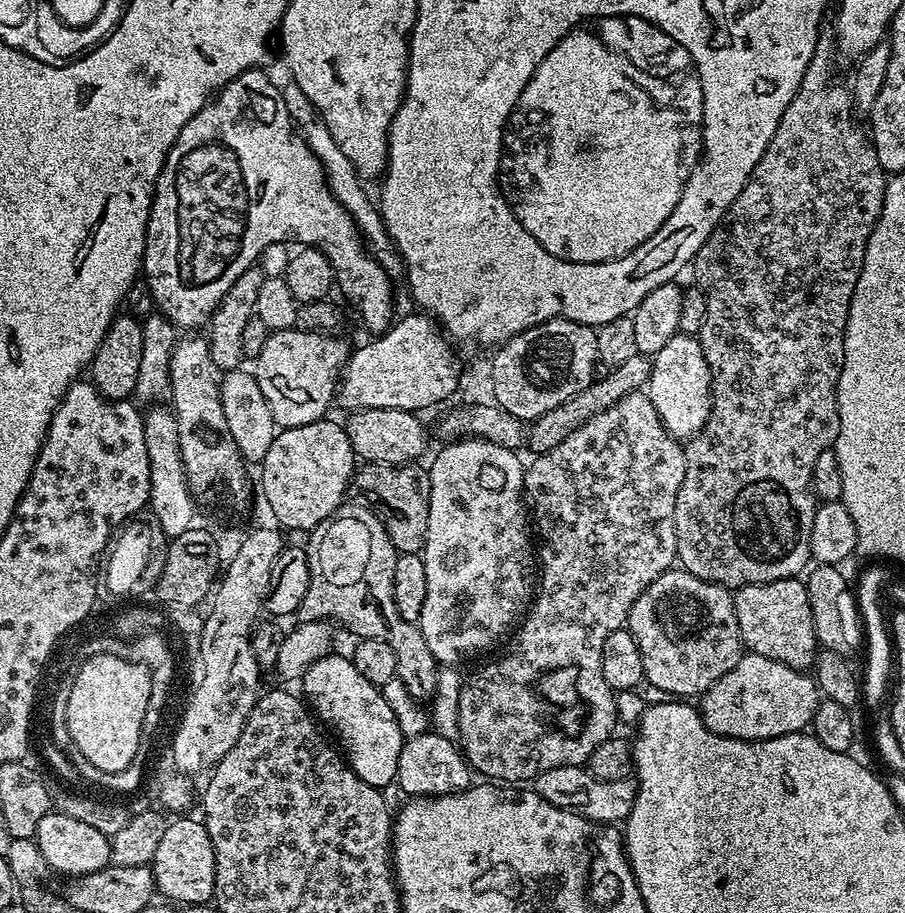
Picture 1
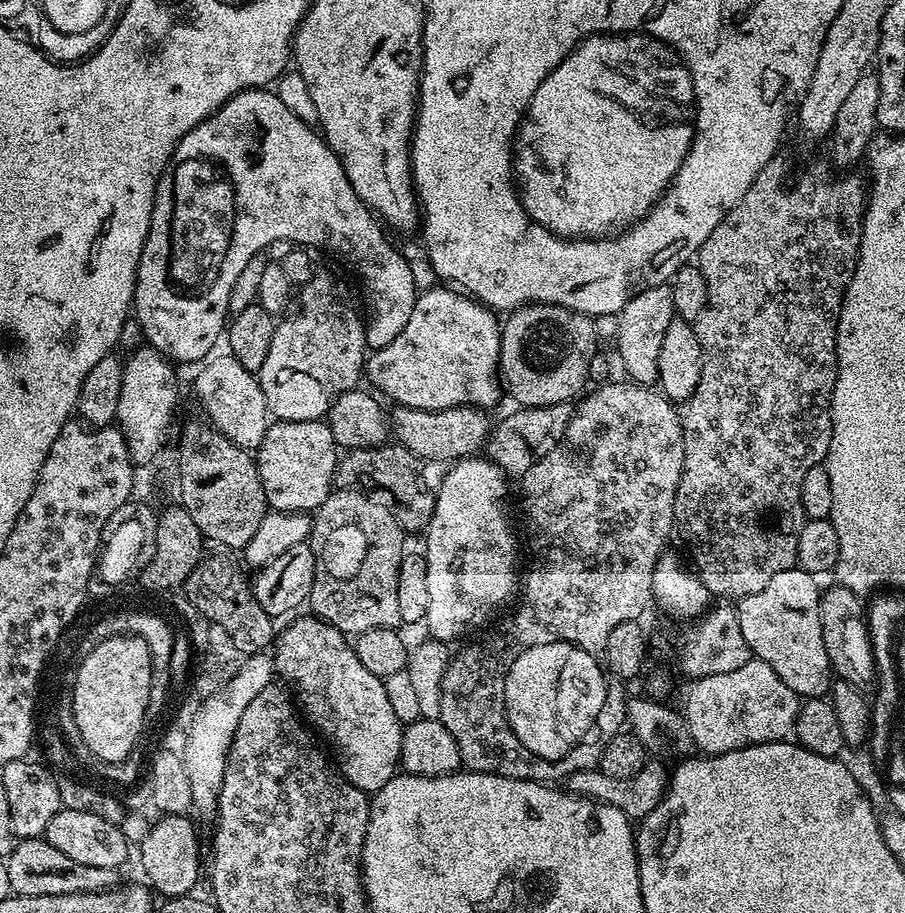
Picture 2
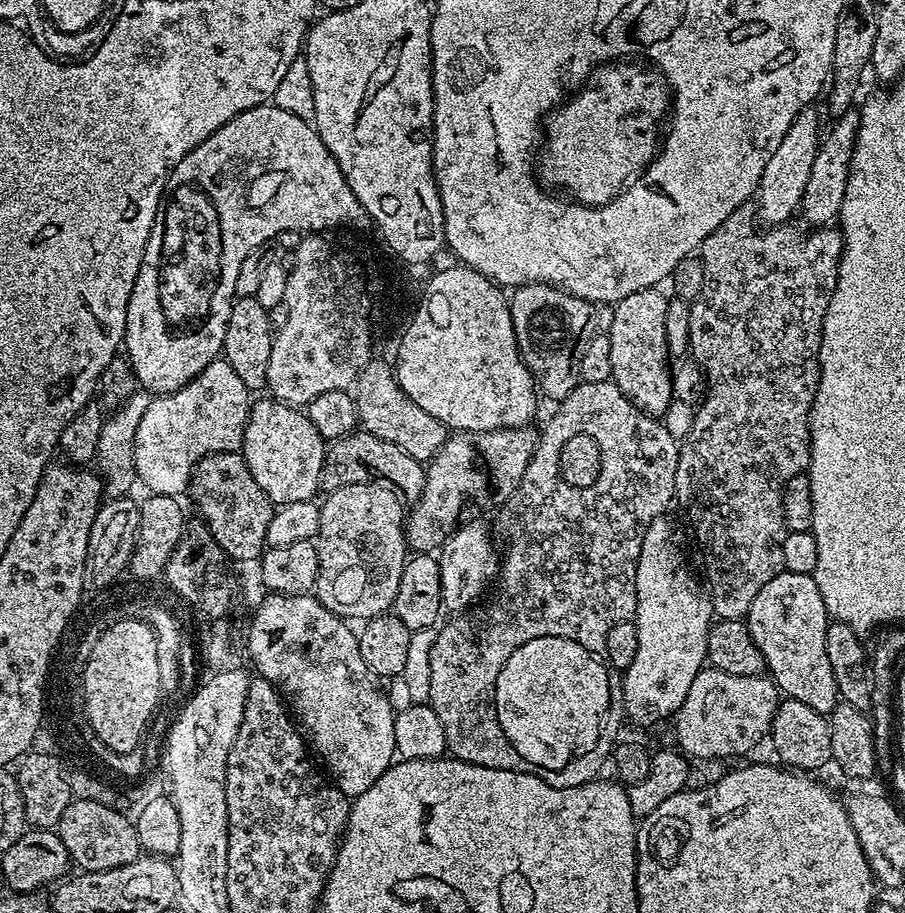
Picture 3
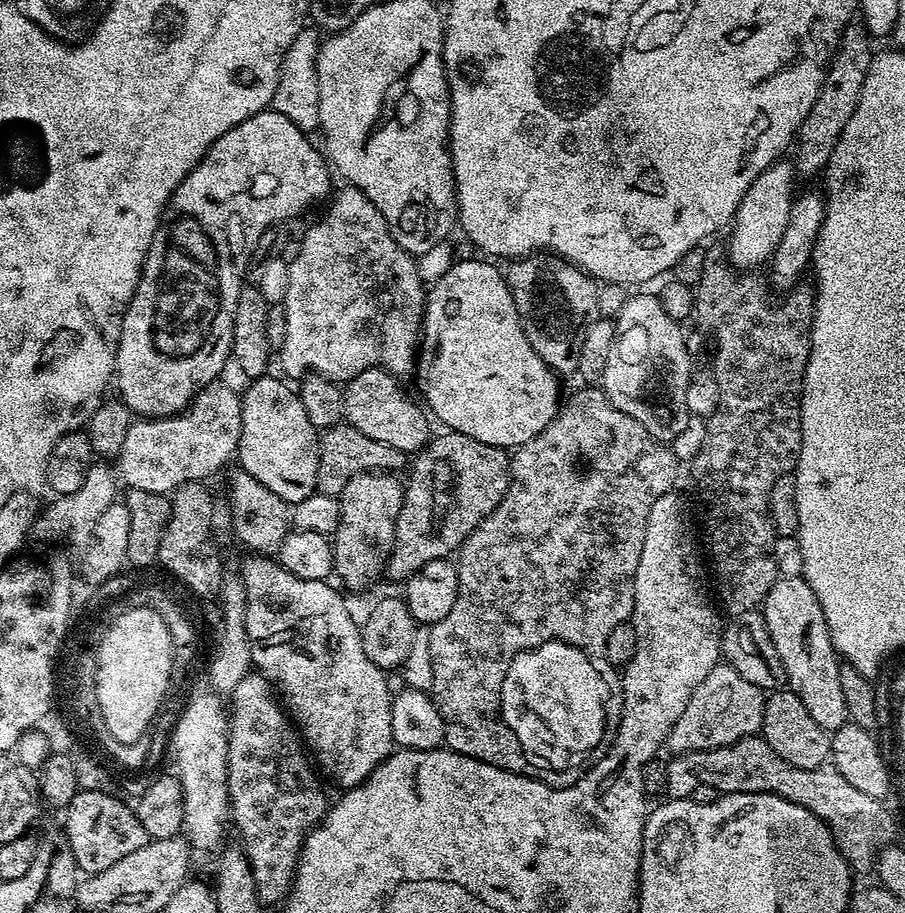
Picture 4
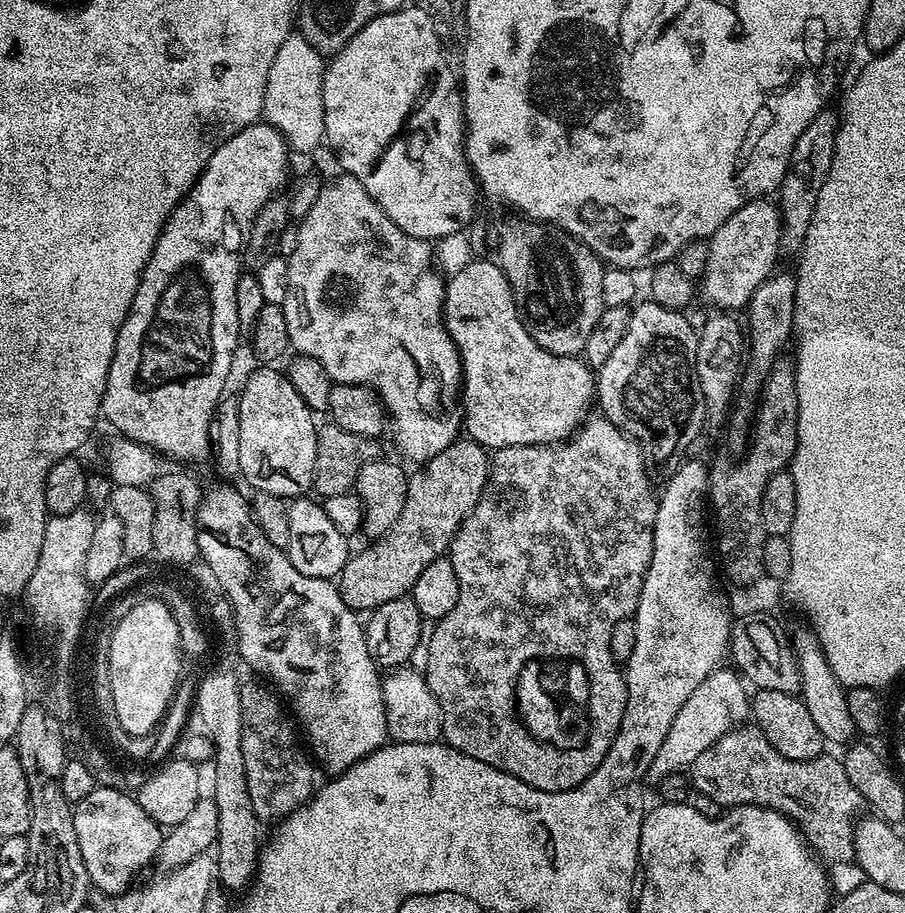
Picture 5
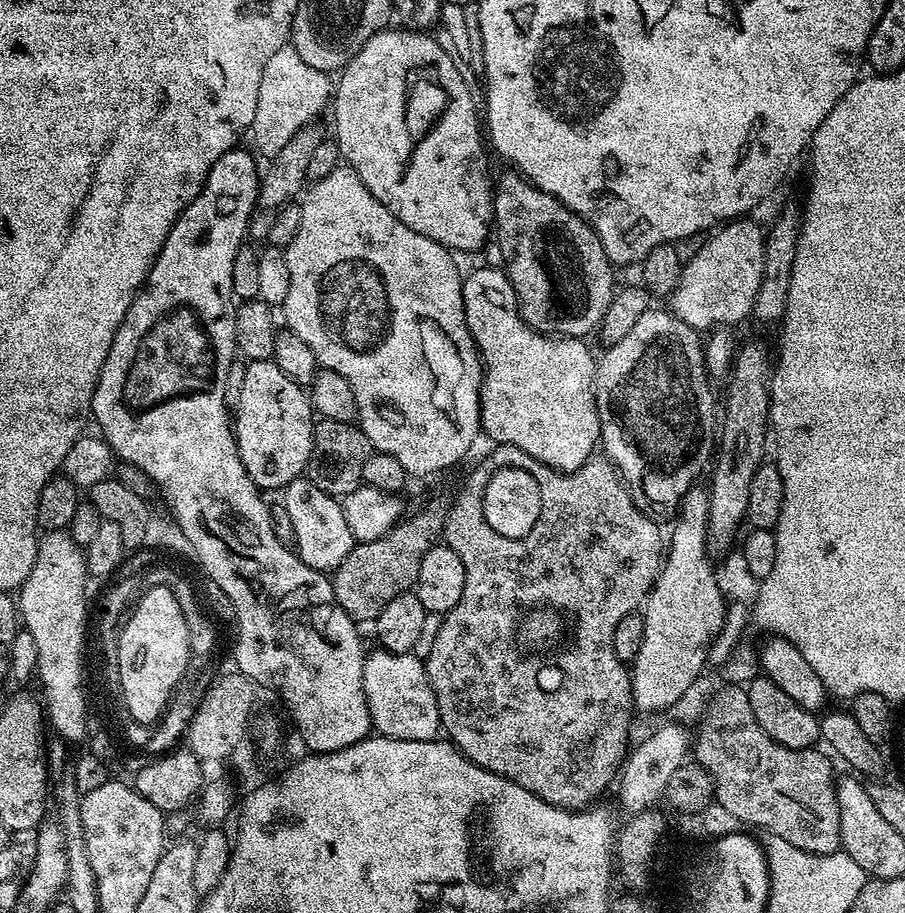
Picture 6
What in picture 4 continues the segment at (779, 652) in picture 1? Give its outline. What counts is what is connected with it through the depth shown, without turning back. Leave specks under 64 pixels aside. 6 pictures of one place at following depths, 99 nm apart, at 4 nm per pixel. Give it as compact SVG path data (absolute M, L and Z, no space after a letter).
M780 576L772 583L766 594L762 615L766 622L766 630L770 630L770 638L774 638L774 650L778 650L778 658L782 658L787 691L800 699L802 706L806 706L810 718L814 718L814 722L818 722L818 726L822 726L824 732L829 734L837 732L841 726L849 723L840 677L842 660L836 655L830 630L826 626L826 614L822 614L822 606L818 602L818 594L810 590L803 576Z

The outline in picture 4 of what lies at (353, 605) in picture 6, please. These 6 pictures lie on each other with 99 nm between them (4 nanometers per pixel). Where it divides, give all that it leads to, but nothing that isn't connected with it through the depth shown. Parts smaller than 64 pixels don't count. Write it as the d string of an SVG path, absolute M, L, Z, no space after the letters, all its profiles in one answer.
M451 430L445 436L429 439L427 445L415 453L412 473L404 484L404 501L398 514L398 522L394 530L394 546L388 555L386 576L392 580L407 581L426 562L443 560L451 557L460 547L460 543L483 522L488 515L502 502L508 489L510 479L510 456L498 446L490 446L486 442L478 442L478 438L470 438L461 432Z

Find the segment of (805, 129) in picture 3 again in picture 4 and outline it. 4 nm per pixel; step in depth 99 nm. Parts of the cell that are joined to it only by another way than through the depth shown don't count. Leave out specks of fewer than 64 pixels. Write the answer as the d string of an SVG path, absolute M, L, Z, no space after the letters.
M781 158L771 164L754 182L750 182L750 190L742 194L742 202L730 225L732 237L728 240L726 255L731 267L741 270L759 269L759 264L767 265L772 259L778 242L782 242L782 234L786 230L786 222L790 219L790 210L794 199L792 187L798 182L798 175L793 161Z

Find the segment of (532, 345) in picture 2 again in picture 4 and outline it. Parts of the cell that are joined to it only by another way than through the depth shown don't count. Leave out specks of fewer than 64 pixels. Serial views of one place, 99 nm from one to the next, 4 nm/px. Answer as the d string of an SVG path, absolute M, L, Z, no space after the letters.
M547 250L531 256L516 258L506 268L506 279L514 306L518 306L526 338L534 346L538 358L557 374L576 372L582 340L590 326L602 316L600 311L601 285L564 257Z

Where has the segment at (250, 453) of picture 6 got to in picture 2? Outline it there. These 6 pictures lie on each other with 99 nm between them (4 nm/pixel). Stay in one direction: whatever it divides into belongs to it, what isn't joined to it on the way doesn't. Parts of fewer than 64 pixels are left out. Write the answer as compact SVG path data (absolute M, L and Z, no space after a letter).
M323 419L269 423L260 447L255 449L258 474L268 499L269 509L277 512L315 513L333 491L338 449Z

